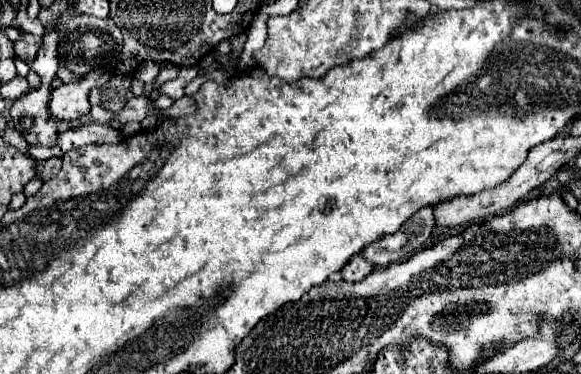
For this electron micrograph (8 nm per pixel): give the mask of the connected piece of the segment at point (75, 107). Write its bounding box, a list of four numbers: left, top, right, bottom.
[50,69,110,121]

